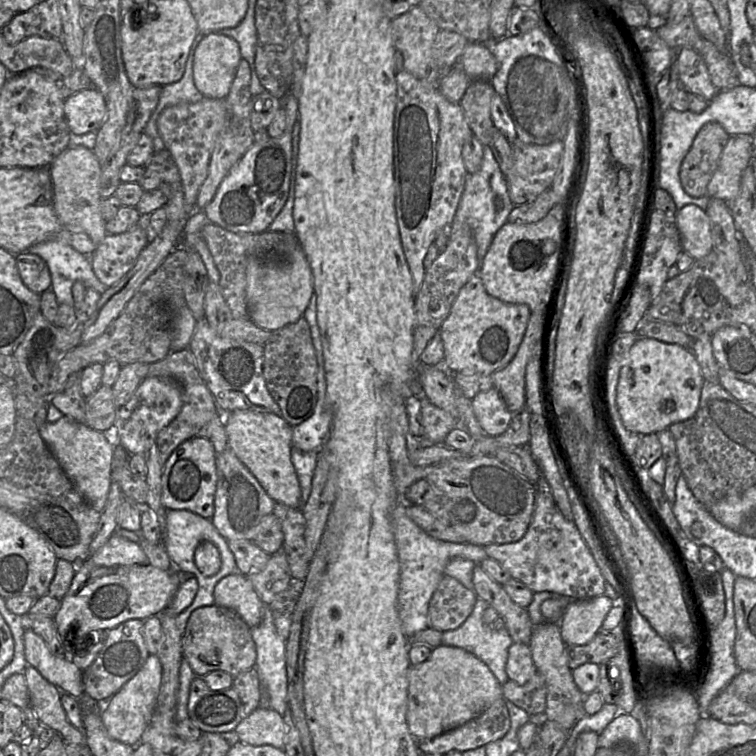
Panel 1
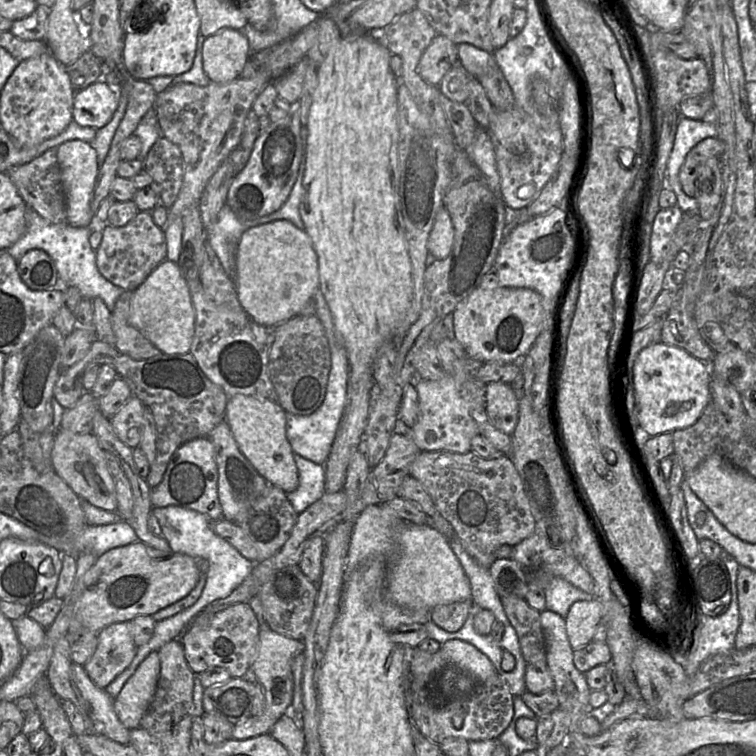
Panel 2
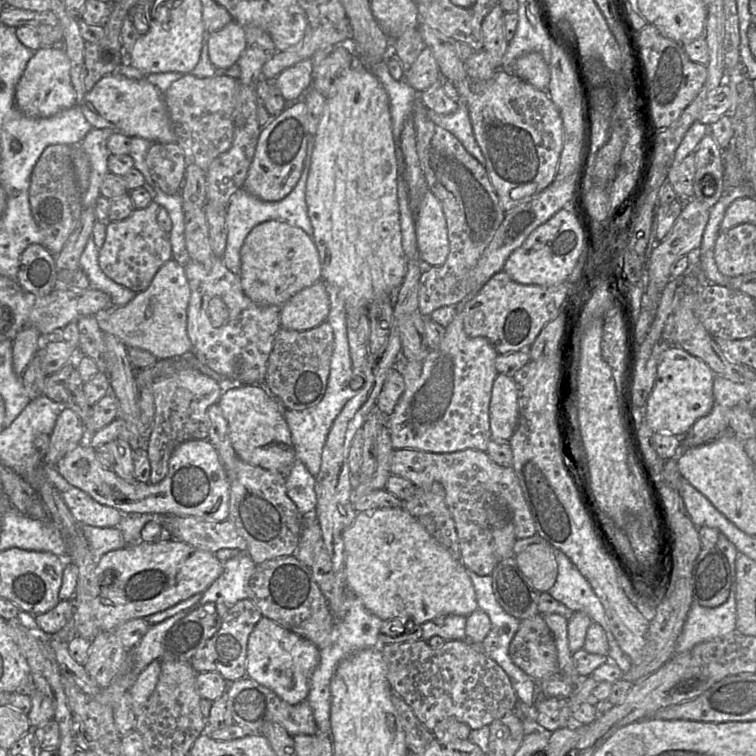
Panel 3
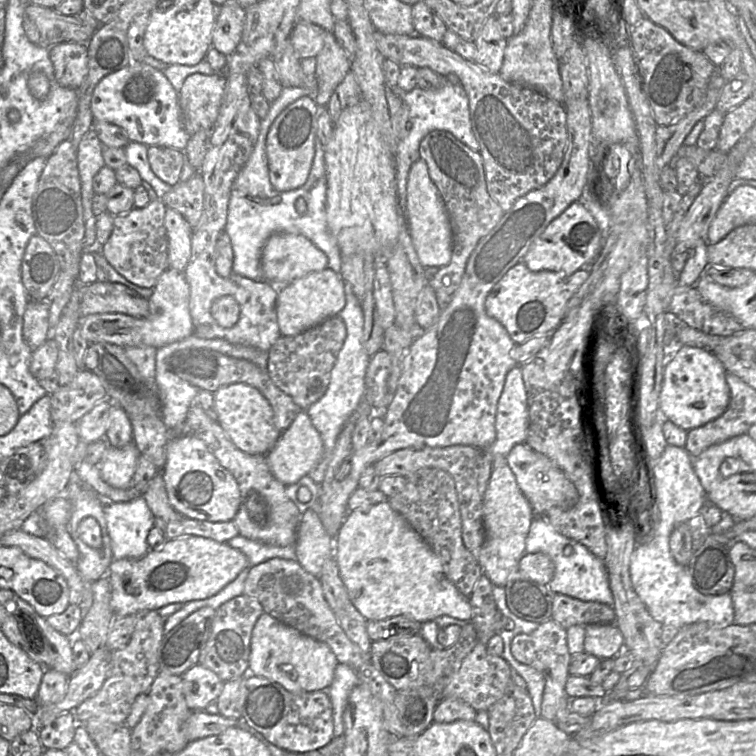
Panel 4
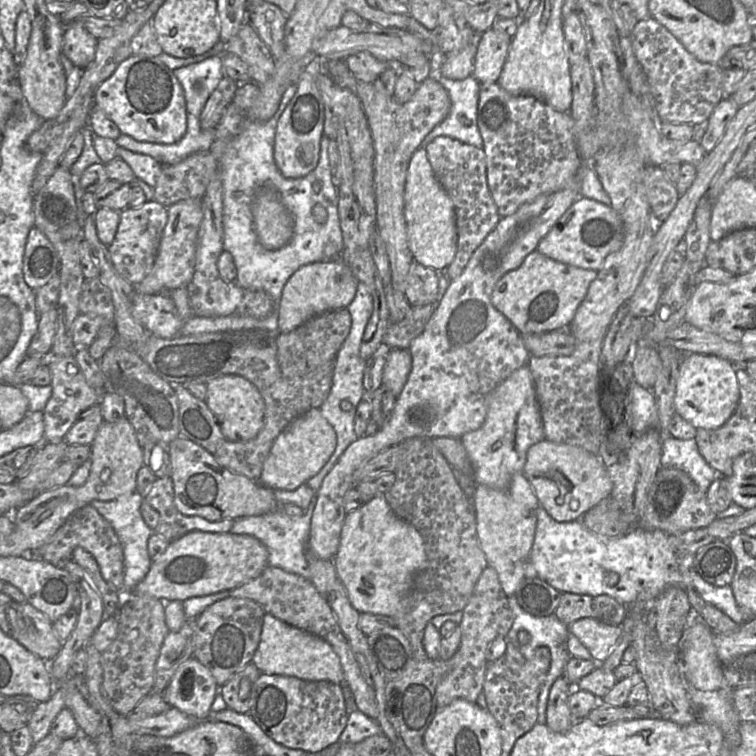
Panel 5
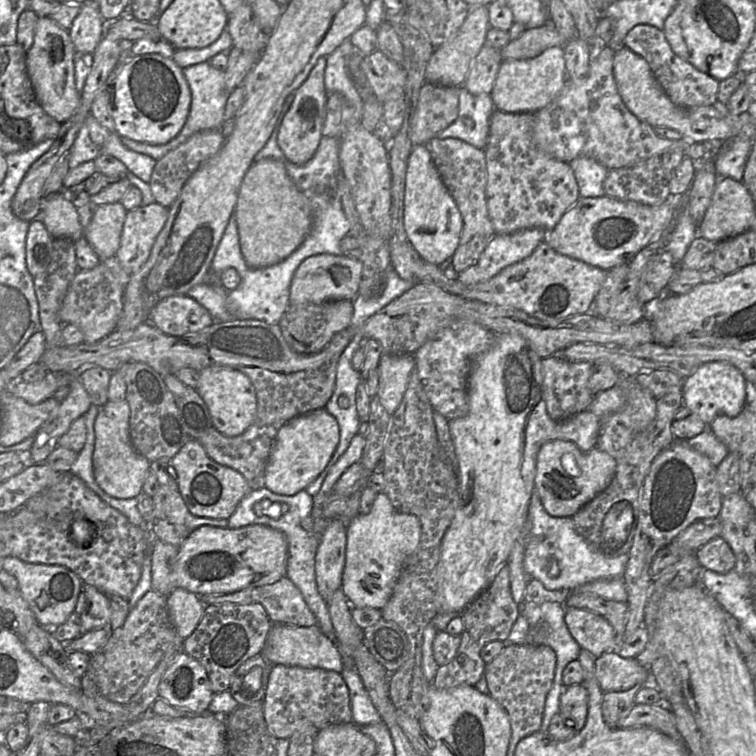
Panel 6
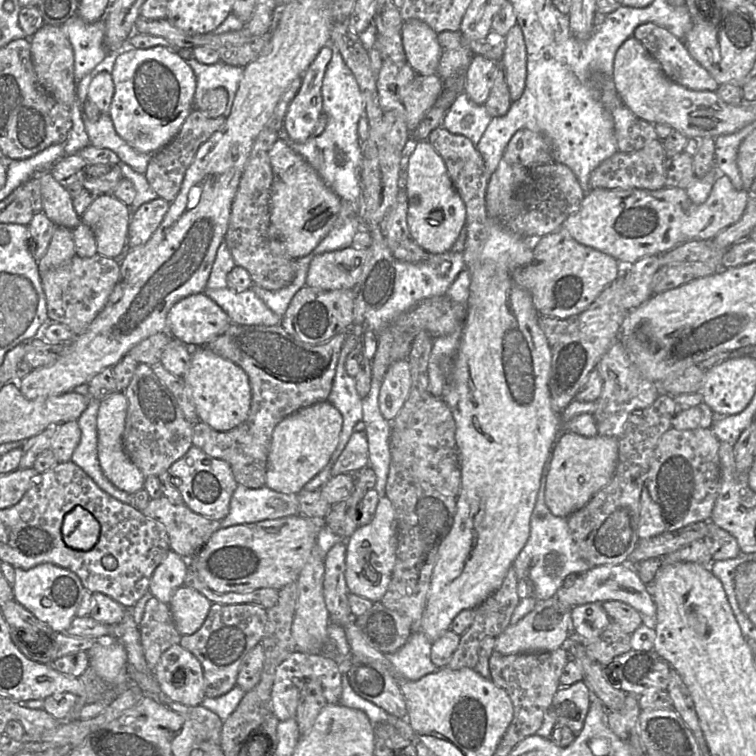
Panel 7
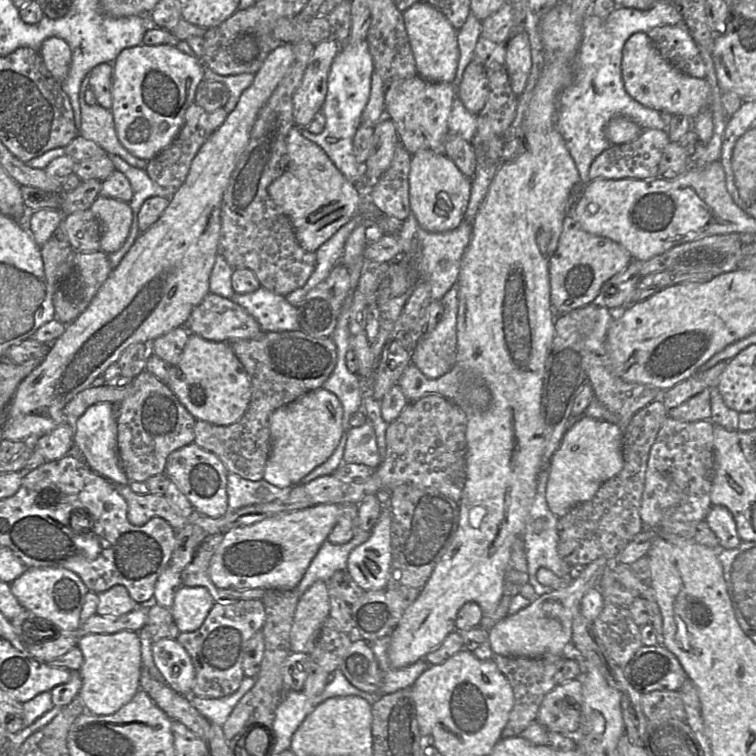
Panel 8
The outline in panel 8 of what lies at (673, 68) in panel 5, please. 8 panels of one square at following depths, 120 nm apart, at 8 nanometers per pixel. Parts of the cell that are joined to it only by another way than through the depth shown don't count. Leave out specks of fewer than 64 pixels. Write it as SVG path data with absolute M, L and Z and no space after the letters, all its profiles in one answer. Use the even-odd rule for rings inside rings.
M685 23L656 26L647 36L659 53L681 72L706 79L706 67Z

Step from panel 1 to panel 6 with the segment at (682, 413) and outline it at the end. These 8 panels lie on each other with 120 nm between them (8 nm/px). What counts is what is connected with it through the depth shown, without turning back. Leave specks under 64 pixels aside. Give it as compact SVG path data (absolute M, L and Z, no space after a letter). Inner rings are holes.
M724 361L707 362L684 378L682 402L685 407L709 425L719 415L735 417L742 411L746 399L745 384L745 377L732 364Z

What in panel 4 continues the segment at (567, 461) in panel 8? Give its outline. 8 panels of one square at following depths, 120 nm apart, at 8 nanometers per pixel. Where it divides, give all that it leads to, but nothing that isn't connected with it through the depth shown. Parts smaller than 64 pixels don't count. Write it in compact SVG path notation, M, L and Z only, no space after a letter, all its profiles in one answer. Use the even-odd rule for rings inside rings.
M525 442L516 444L505 459L515 475L519 488L530 502L536 515L545 515L552 508L568 510L579 501L576 487L563 471L551 459L534 451Z

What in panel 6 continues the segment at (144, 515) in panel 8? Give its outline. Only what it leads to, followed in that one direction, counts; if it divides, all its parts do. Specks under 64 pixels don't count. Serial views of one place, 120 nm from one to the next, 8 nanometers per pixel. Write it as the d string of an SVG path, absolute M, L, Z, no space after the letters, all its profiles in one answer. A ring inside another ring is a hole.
M160 485L151 498L153 511L149 529L153 537L178 548L200 526L228 526L228 519L194 516L183 501L178 488Z

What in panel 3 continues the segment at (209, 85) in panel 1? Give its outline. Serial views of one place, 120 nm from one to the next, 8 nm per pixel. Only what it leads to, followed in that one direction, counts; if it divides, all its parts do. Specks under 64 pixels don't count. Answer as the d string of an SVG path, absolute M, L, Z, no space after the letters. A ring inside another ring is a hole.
M234 20L209 35L208 54L218 72L236 64L245 48L245 28Z

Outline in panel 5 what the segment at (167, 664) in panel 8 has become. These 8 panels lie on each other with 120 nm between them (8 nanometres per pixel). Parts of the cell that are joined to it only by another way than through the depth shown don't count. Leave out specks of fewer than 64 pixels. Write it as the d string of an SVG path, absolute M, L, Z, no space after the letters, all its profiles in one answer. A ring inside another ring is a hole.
M192 656L179 665L161 694L172 707L206 720L219 687L210 671Z

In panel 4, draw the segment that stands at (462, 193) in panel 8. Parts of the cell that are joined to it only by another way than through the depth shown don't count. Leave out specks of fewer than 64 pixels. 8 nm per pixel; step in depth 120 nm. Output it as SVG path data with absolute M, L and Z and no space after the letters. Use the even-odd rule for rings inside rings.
M418 159L411 166L407 181L406 222L412 244L421 265L444 267L452 255L453 236L447 210L438 189L431 180L427 164Z

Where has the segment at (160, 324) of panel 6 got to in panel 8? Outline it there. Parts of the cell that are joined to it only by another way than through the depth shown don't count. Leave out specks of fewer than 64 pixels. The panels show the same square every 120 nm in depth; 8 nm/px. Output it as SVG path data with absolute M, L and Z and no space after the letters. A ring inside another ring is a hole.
M208 293L192 310L185 327L214 342L253 339L263 332L257 320L230 298Z

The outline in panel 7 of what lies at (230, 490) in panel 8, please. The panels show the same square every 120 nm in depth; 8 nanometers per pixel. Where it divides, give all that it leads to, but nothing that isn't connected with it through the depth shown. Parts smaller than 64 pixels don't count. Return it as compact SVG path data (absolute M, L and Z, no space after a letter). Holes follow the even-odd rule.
M238 484L230 501L229 513L220 521L219 528L296 514L300 514L298 494L277 492L266 485L253 489ZM272 498L283 500L286 503L286 508L277 510L269 506L268 503L270 499L272 501Z

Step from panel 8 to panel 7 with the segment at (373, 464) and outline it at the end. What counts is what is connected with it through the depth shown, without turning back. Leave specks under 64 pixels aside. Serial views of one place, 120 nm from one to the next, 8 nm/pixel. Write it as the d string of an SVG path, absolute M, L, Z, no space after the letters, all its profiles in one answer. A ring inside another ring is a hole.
M353 431L342 453L333 465L330 477L353 473L369 465L369 449L366 431Z

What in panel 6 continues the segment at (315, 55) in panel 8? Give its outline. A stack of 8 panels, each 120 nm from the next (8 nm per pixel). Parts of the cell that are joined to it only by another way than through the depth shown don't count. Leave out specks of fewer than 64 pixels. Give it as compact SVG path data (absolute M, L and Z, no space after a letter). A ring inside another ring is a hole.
M320 57L311 69L306 80L295 92L295 98L289 110L284 116L278 134L278 145L286 158L294 164L304 164L315 154L320 143L322 127L326 114L326 104L328 100L324 73L327 65L327 57Z

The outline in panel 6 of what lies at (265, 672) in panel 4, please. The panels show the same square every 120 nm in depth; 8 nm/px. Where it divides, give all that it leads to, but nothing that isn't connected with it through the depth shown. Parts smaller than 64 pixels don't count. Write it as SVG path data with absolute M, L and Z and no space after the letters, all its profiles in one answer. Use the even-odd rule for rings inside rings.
M272 623L261 654L273 665L322 668L341 674L343 671L343 661L337 645L320 630L318 625L306 627L287 623Z

